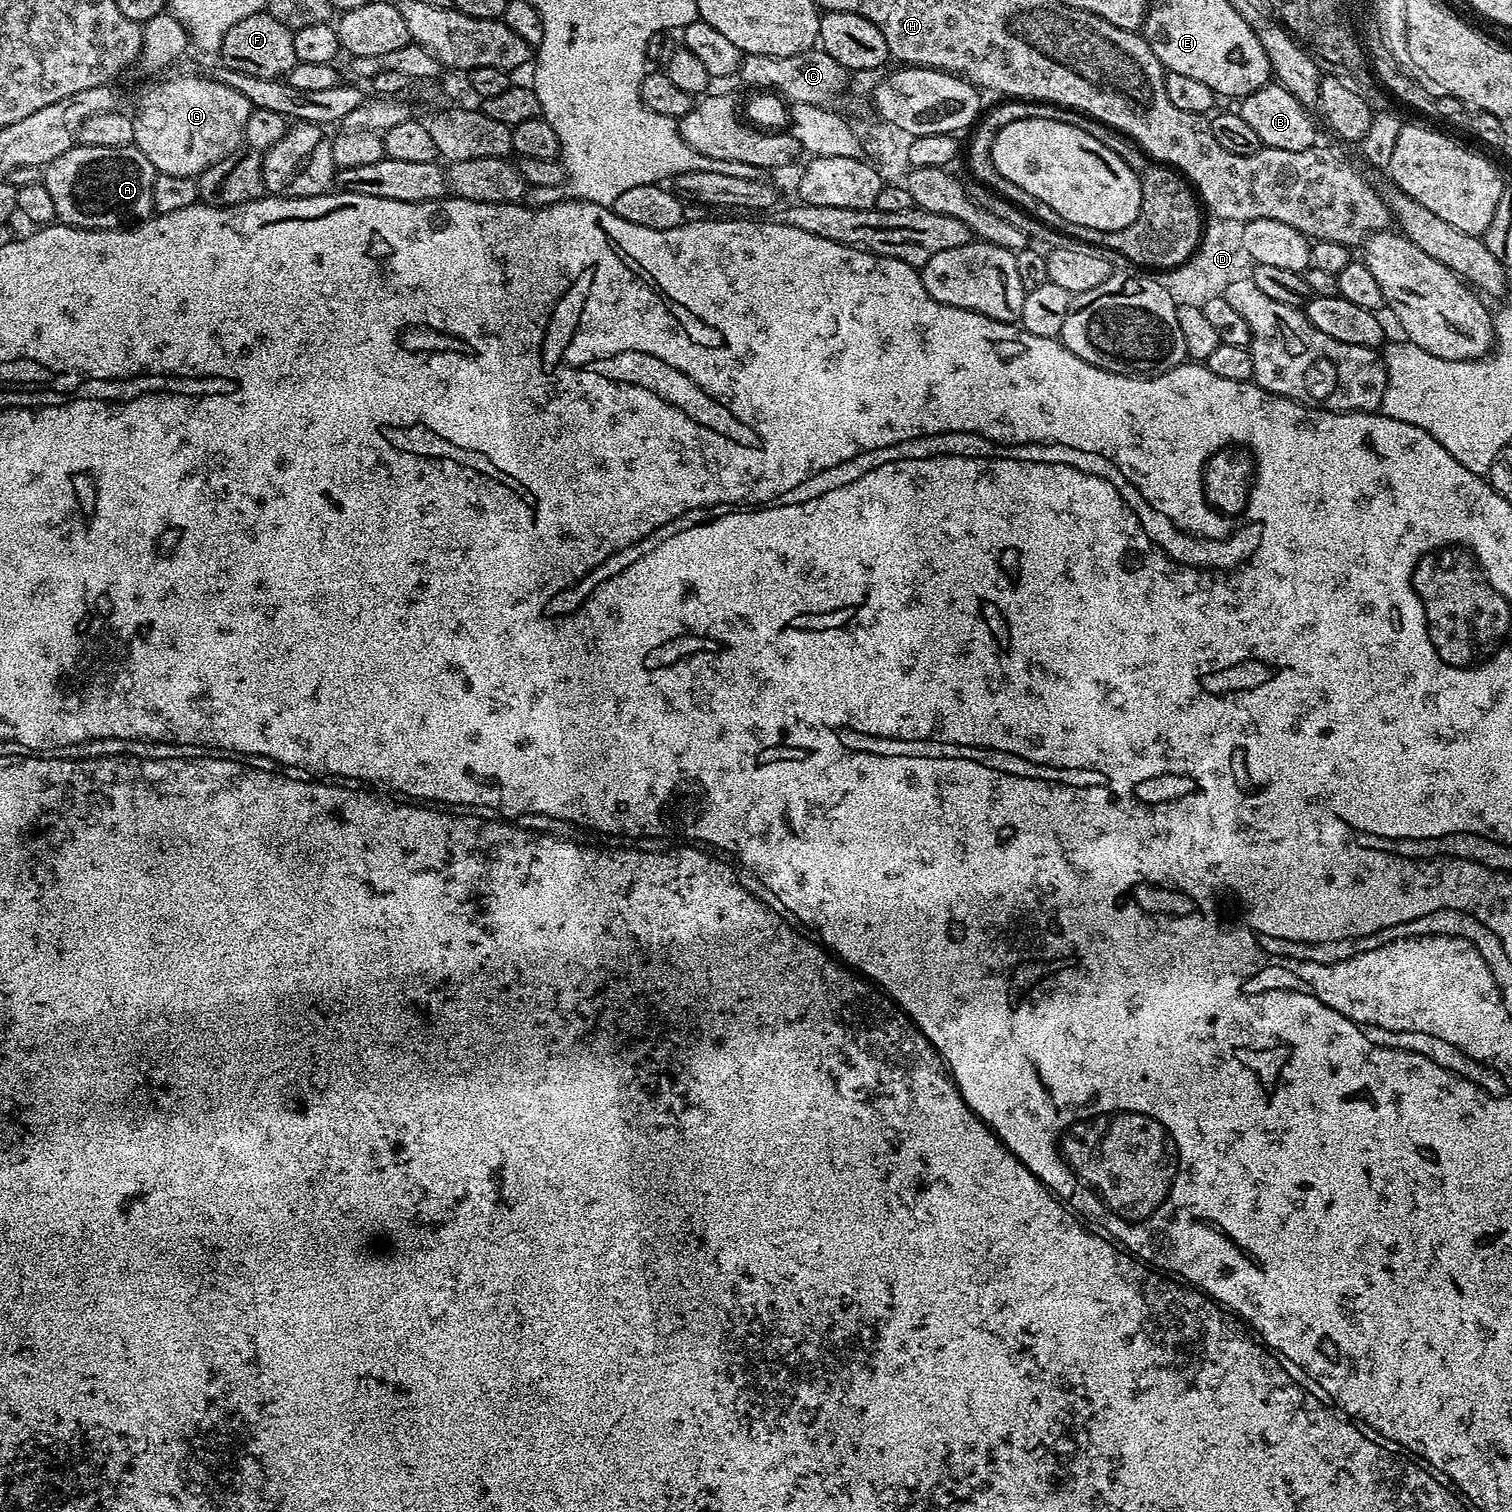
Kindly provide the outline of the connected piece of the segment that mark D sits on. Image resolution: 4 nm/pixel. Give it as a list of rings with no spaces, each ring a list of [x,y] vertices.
[[[1209,219],[1203,225],[1200,242],[1196,251],[1163,277],[1164,289],[1170,294],[1170,298],[1179,306],[1200,306],[1210,302],[1210,298],[1223,296],[1226,286],[1230,282],[1249,279],[1252,271],[1253,260],[1246,250],[1245,240],[1242,239],[1242,224],[1239,220]]]

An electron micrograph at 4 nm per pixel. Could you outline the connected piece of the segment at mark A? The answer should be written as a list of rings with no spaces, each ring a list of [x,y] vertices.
[[[77,143],[42,169],[42,183],[50,190],[56,220],[72,228],[116,230],[153,215],[152,195],[158,173],[135,143],[86,146]]]

